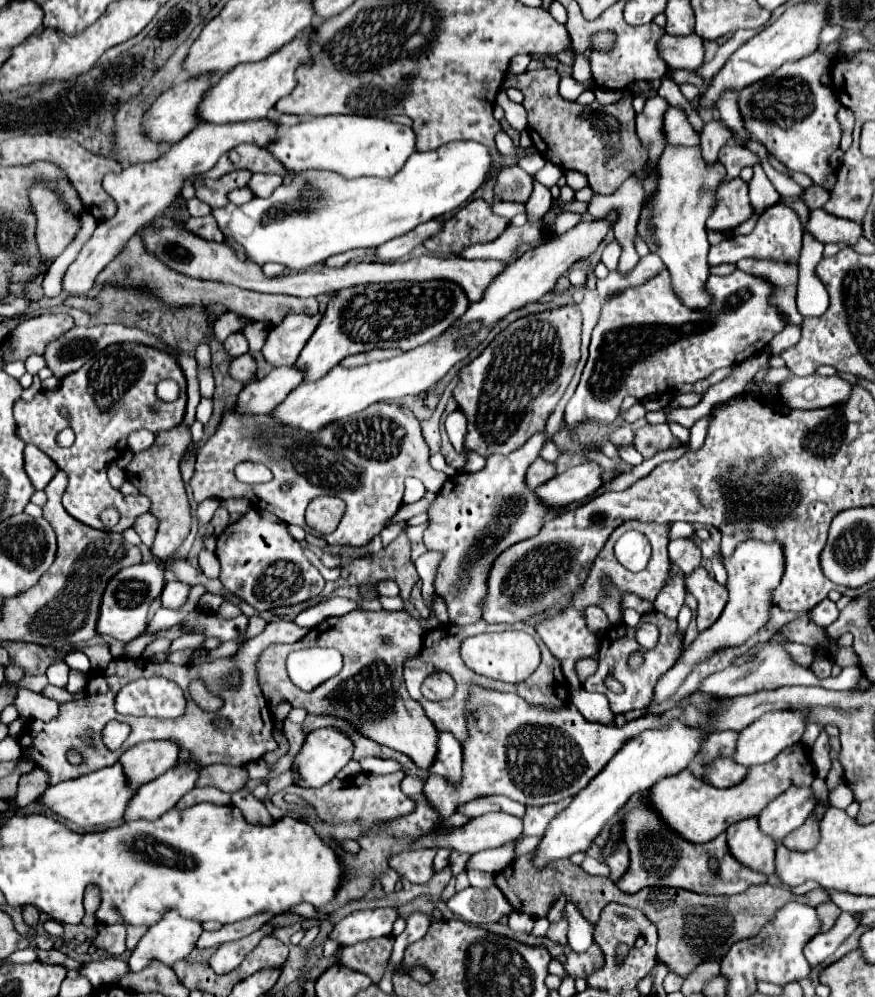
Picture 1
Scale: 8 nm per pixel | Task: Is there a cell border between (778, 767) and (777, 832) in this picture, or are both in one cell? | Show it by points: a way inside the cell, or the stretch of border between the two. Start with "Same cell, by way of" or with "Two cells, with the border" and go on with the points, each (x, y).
Two cells, with the border (757, 817), (772, 801), (775, 801), (780, 795), (782, 795), (782, 793), (787, 792), (788, 789), (811, 788)

